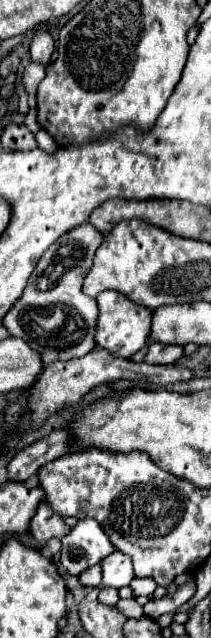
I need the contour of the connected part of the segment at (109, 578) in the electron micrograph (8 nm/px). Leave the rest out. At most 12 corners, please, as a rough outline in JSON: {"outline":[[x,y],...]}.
{"outline":[[120,551],[104,557],[102,585],[120,589],[134,579],[132,561]]}

